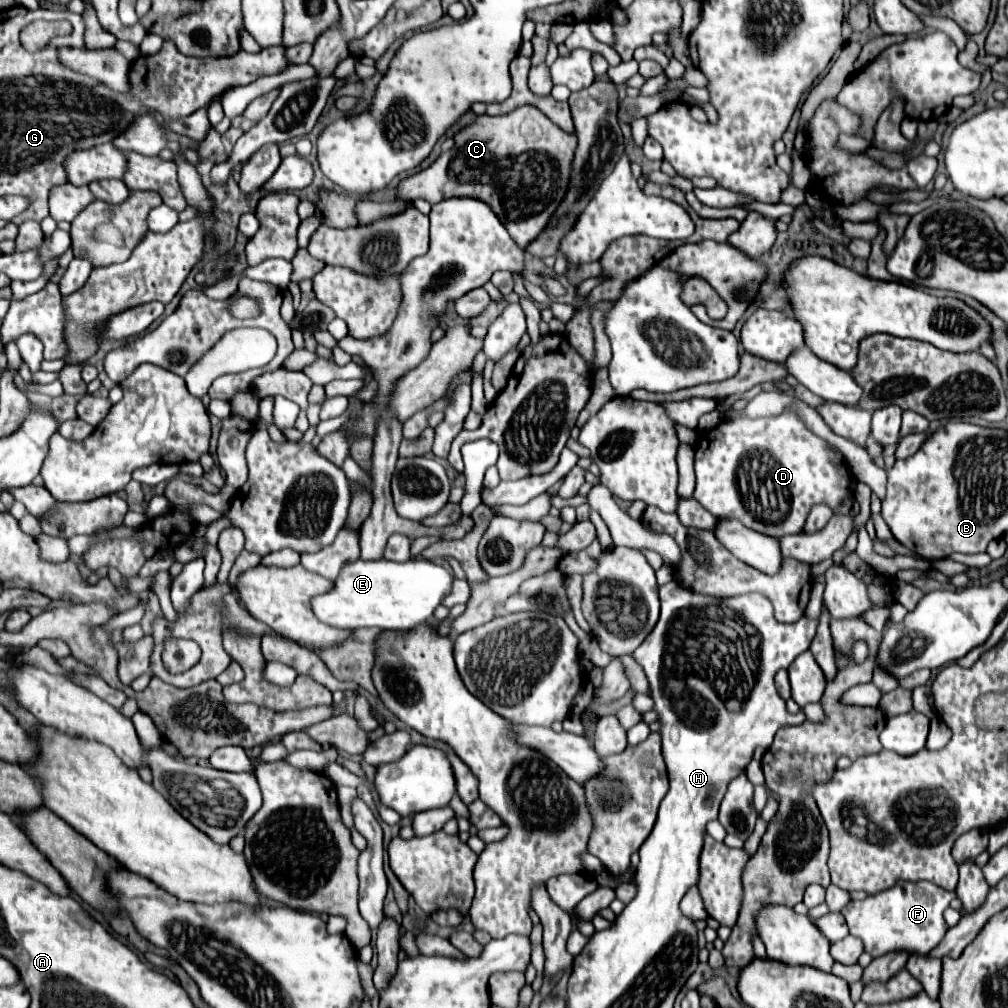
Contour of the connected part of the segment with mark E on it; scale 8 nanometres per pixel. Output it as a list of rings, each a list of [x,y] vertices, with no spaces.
[[[414,558],[408,562],[392,560],[356,560],[340,572],[334,588],[312,600],[312,610],[318,620],[336,628],[364,628],[376,626],[382,630],[412,630],[418,624],[430,622],[434,610],[452,592],[454,578],[450,572],[430,560]]]

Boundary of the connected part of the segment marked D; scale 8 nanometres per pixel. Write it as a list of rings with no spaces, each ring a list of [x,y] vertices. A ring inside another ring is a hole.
[[[792,410],[768,418],[726,418],[716,428],[702,432],[694,450],[694,498],[716,518],[736,518],[772,538],[800,534],[812,506],[828,504],[834,510],[856,490],[850,470],[834,464],[838,452],[808,430]]]

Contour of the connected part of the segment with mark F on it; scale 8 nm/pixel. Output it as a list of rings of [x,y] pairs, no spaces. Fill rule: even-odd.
[[[900,882],[880,894],[868,896],[866,900],[850,902],[842,910],[842,916],[850,928],[850,934],[858,936],[864,942],[866,952],[874,958],[896,950],[928,954],[948,932],[948,924],[942,914],[954,898],[954,892],[948,892],[932,882]]]

